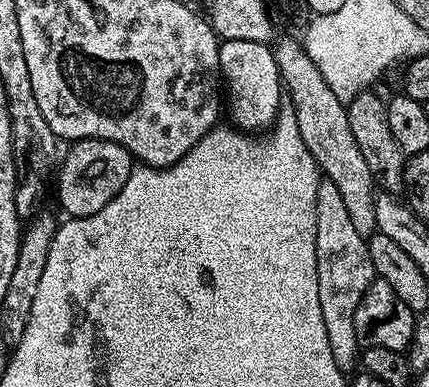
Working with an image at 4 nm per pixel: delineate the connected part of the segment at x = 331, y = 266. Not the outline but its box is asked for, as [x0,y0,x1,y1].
[315,180,376,371]

